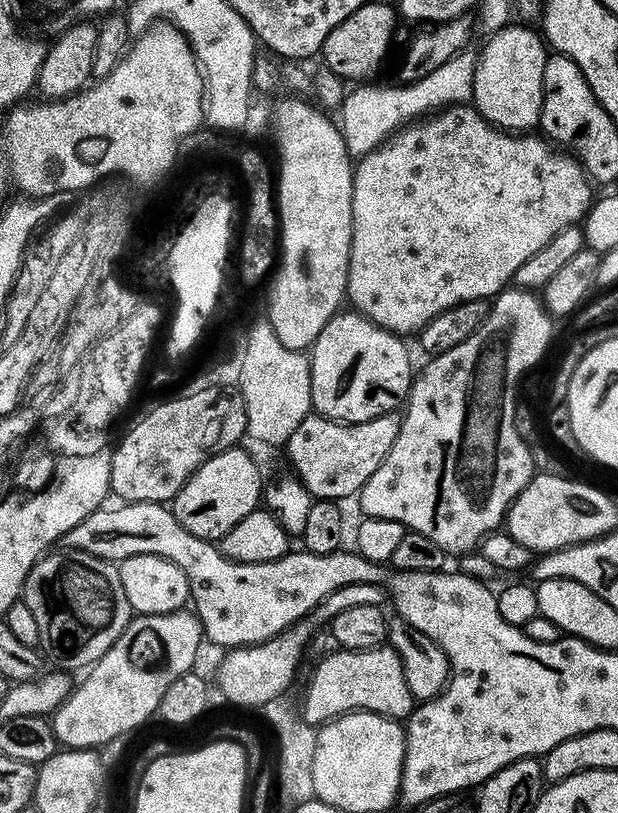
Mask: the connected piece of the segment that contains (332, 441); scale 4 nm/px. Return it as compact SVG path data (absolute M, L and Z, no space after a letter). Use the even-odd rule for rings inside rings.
M309 414L298 422L298 430L290 434L286 451L293 464L294 474L318 500L344 502L347 496L355 497L360 488L382 466L382 458L390 454L394 438L400 433L401 417L396 414L379 416L361 424L345 424L329 420L327 416Z

